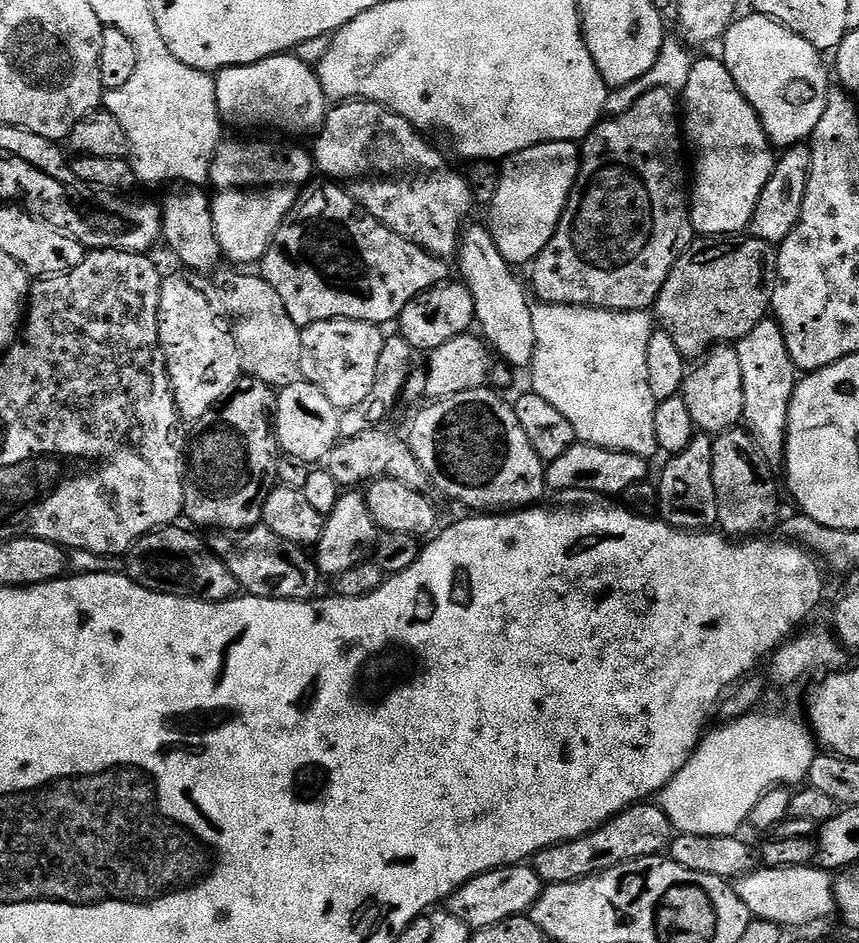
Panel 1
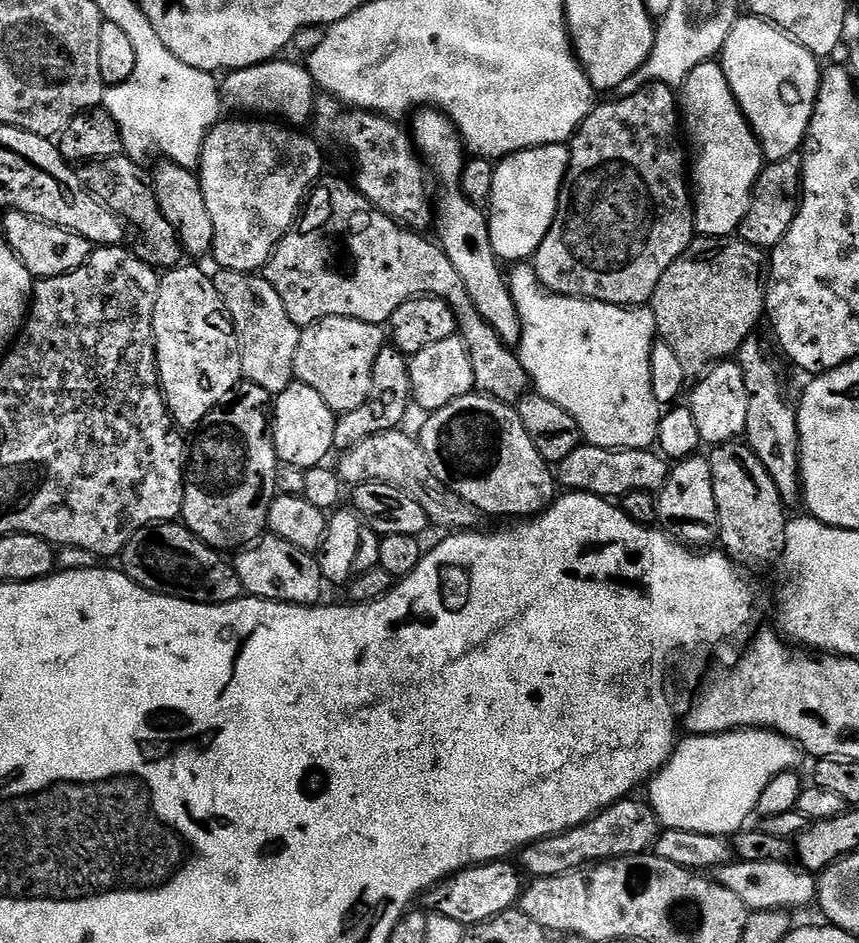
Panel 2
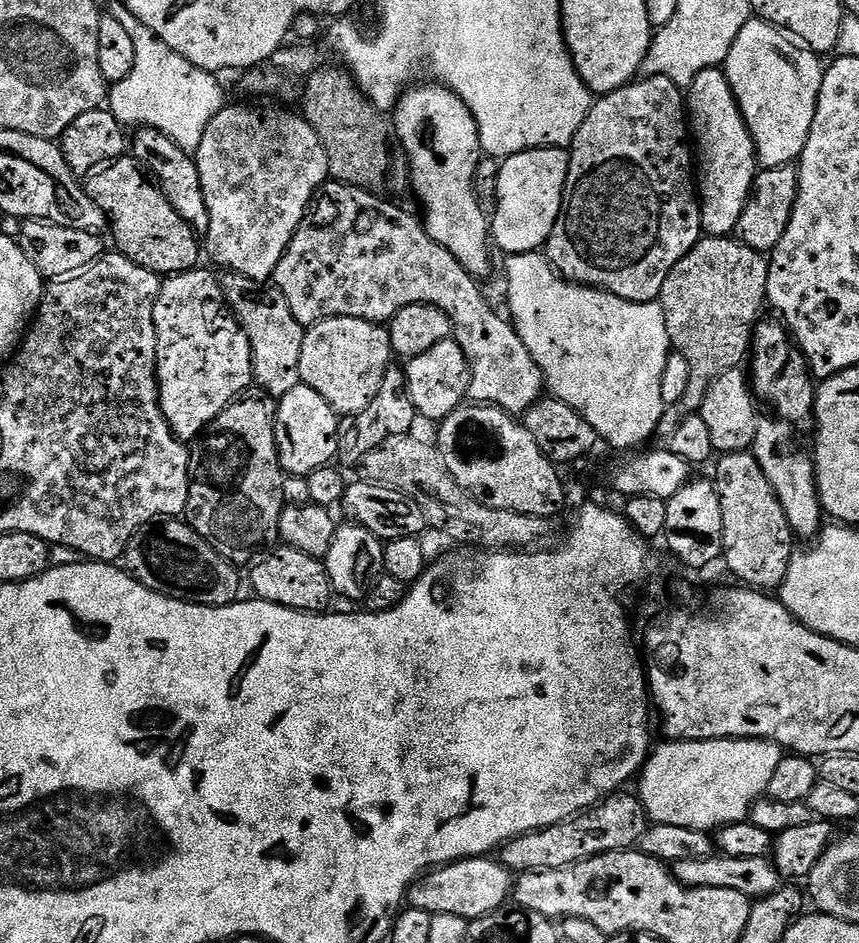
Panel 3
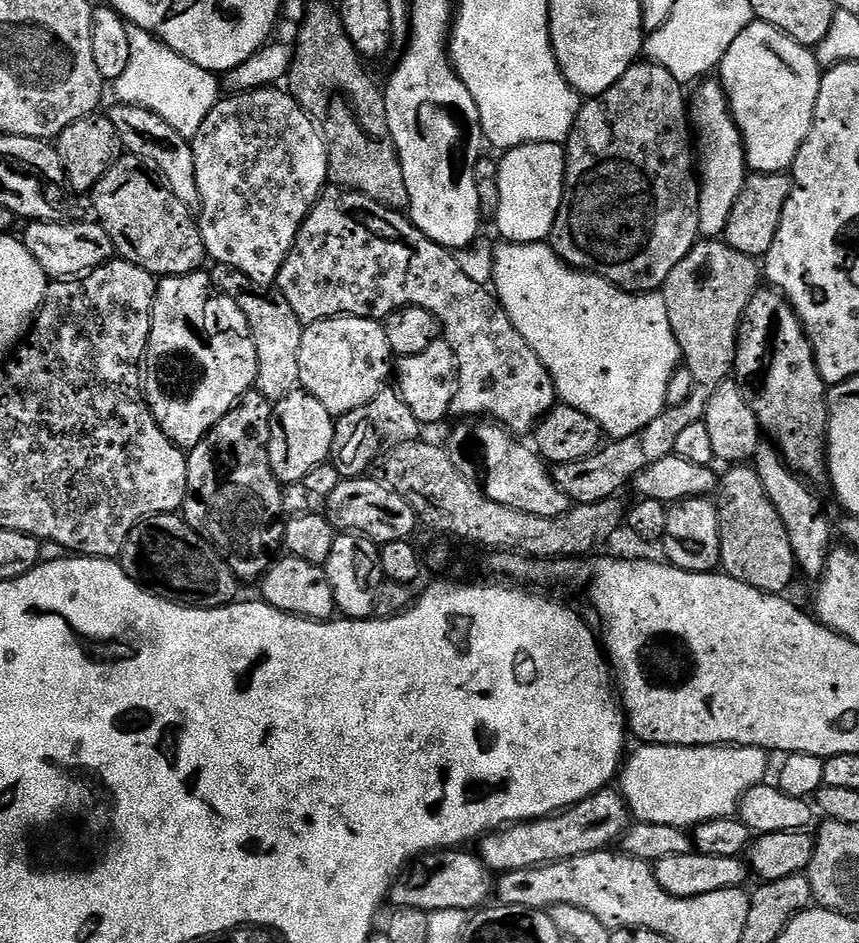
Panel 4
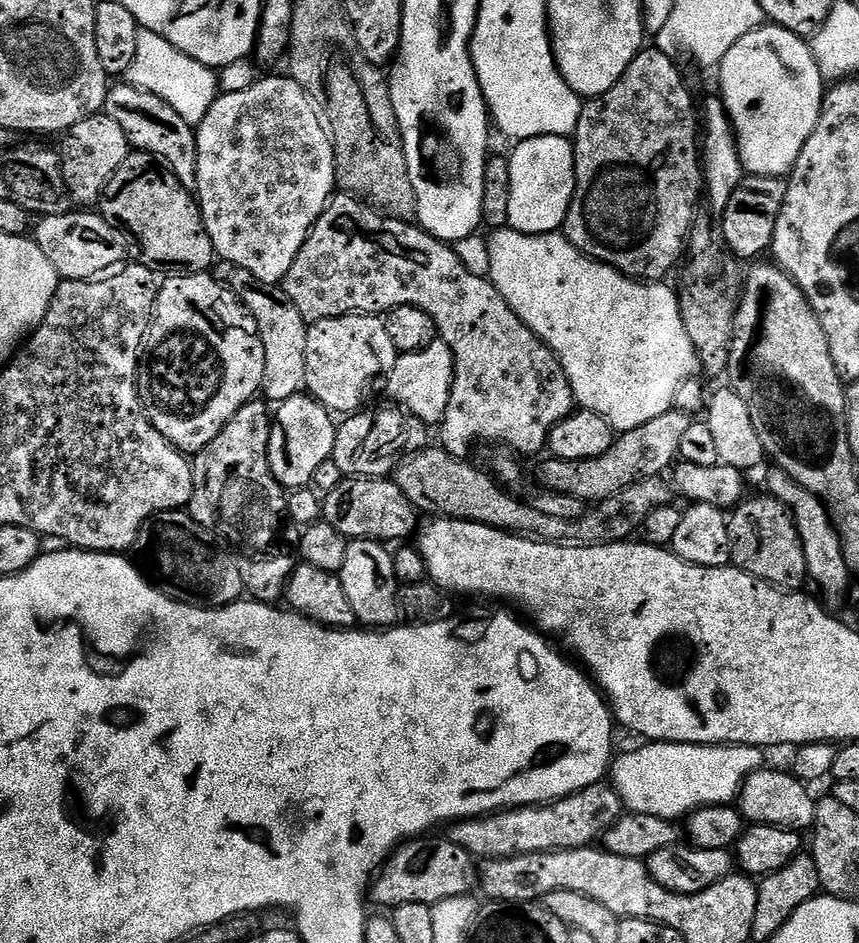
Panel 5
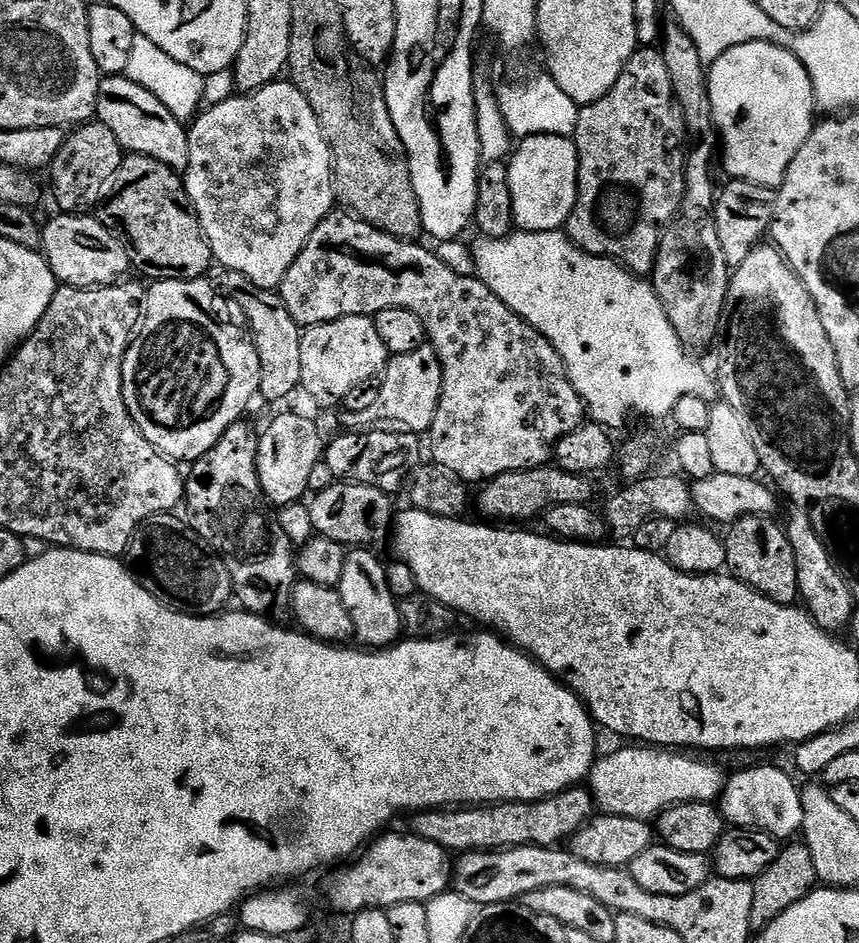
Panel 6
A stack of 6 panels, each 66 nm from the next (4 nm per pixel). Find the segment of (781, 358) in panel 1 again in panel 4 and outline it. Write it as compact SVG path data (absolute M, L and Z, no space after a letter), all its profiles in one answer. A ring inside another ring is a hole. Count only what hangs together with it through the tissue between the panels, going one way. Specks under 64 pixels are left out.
M761 443L757 448L754 467L758 478L762 478L762 487L766 489L766 498L770 498L770 502L774 502L774 510L778 510L778 518L782 518L782 526L786 530L786 538L790 538L790 550L796 559L797 569L812 578L819 577L834 544L832 541L834 528L832 524L828 525L819 498L807 488L809 485L788 467L784 457L780 455L779 448L771 443Z

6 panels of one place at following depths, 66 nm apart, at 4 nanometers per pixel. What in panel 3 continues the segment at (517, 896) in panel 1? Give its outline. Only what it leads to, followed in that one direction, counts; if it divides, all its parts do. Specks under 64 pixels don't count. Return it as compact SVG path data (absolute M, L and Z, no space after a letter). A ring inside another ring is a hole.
M469 856L466 860L456 860L453 864L431 869L408 889L406 900L411 907L423 912L457 915L471 922L491 912L501 911L507 905L504 903L509 903L513 883L513 873L499 859Z

